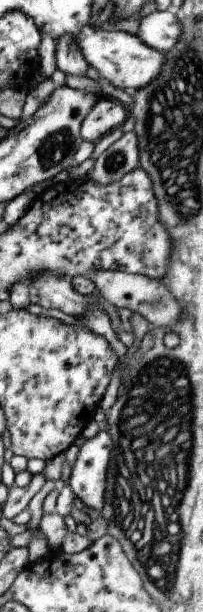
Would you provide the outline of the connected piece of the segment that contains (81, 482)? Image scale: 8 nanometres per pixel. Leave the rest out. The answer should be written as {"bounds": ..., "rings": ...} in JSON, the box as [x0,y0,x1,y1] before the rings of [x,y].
{"bounds":[68,427,110,510],"rings":[[[103,427],[96,436],[74,448],[68,487],[87,509],[102,510],[110,437]]]}

